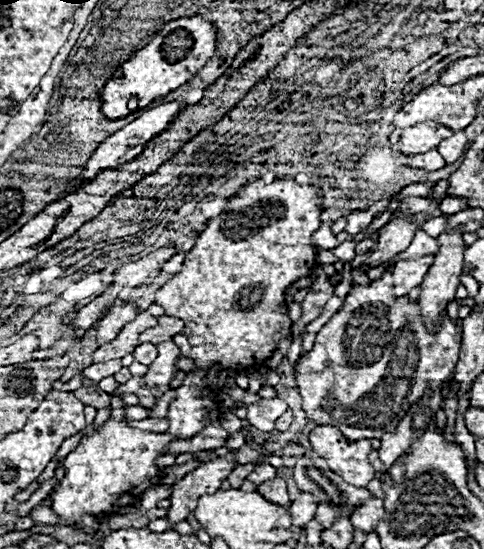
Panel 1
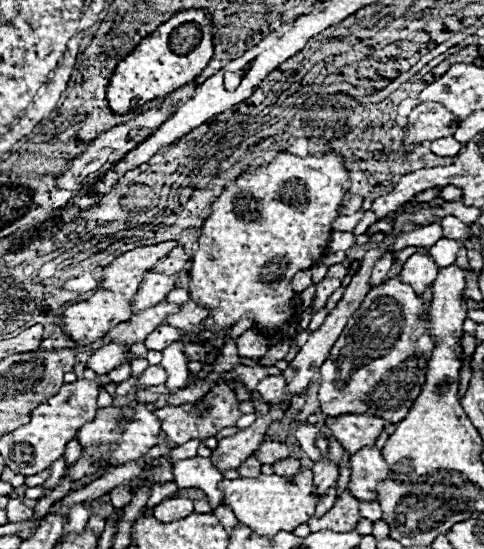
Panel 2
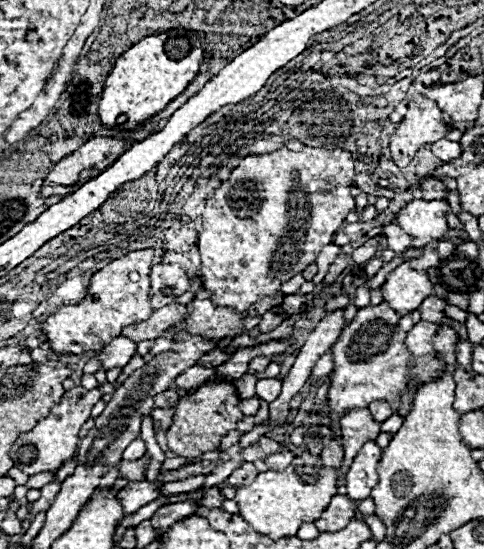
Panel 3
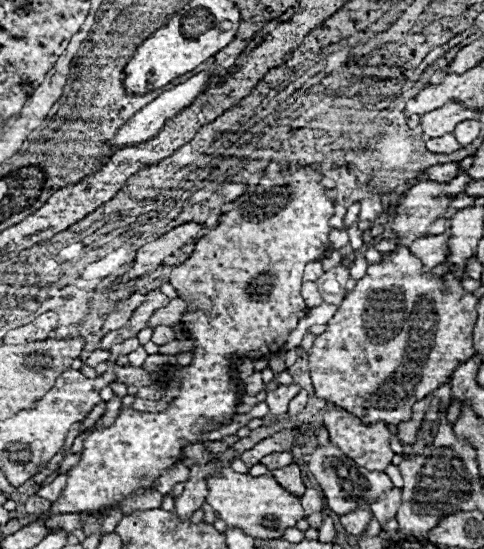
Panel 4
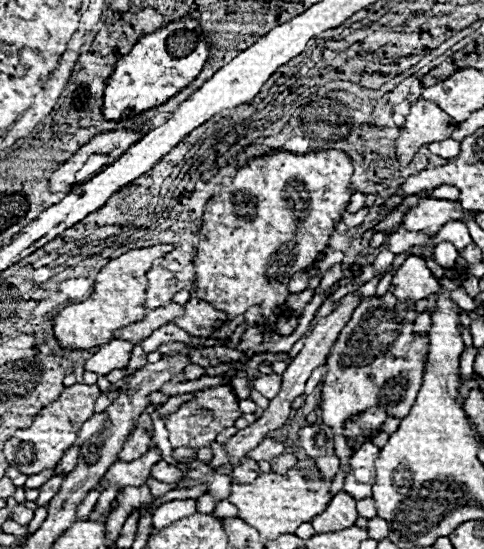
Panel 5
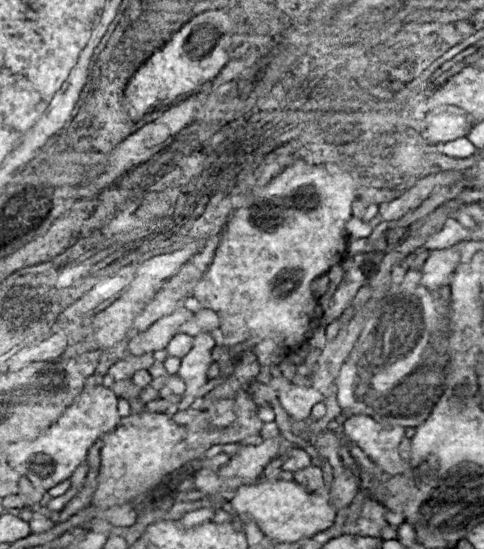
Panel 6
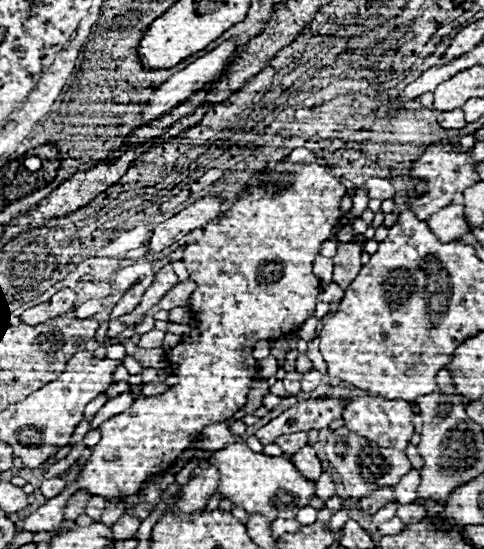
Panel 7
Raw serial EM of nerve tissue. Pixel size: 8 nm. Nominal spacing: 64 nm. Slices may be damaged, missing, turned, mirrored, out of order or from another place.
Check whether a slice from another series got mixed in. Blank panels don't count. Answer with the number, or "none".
none

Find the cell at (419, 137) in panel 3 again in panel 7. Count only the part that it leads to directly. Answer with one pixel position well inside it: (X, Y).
(476, 82)

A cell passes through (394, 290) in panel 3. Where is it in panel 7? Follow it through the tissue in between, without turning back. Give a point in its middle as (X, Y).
(451, 224)

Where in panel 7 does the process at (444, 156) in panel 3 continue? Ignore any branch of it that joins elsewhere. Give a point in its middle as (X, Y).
(455, 119)

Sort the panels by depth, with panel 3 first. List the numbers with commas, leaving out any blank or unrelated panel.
3, 5, 2, 6, 1, 4, 7

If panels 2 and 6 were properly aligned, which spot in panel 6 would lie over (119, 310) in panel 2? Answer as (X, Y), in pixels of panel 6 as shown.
(137, 320)

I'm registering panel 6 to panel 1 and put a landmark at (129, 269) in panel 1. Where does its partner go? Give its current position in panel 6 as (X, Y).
(161, 261)

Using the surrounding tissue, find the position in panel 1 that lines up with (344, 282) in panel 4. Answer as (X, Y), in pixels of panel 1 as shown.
(329, 298)

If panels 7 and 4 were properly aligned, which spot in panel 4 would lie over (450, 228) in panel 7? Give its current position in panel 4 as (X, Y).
(438, 252)

